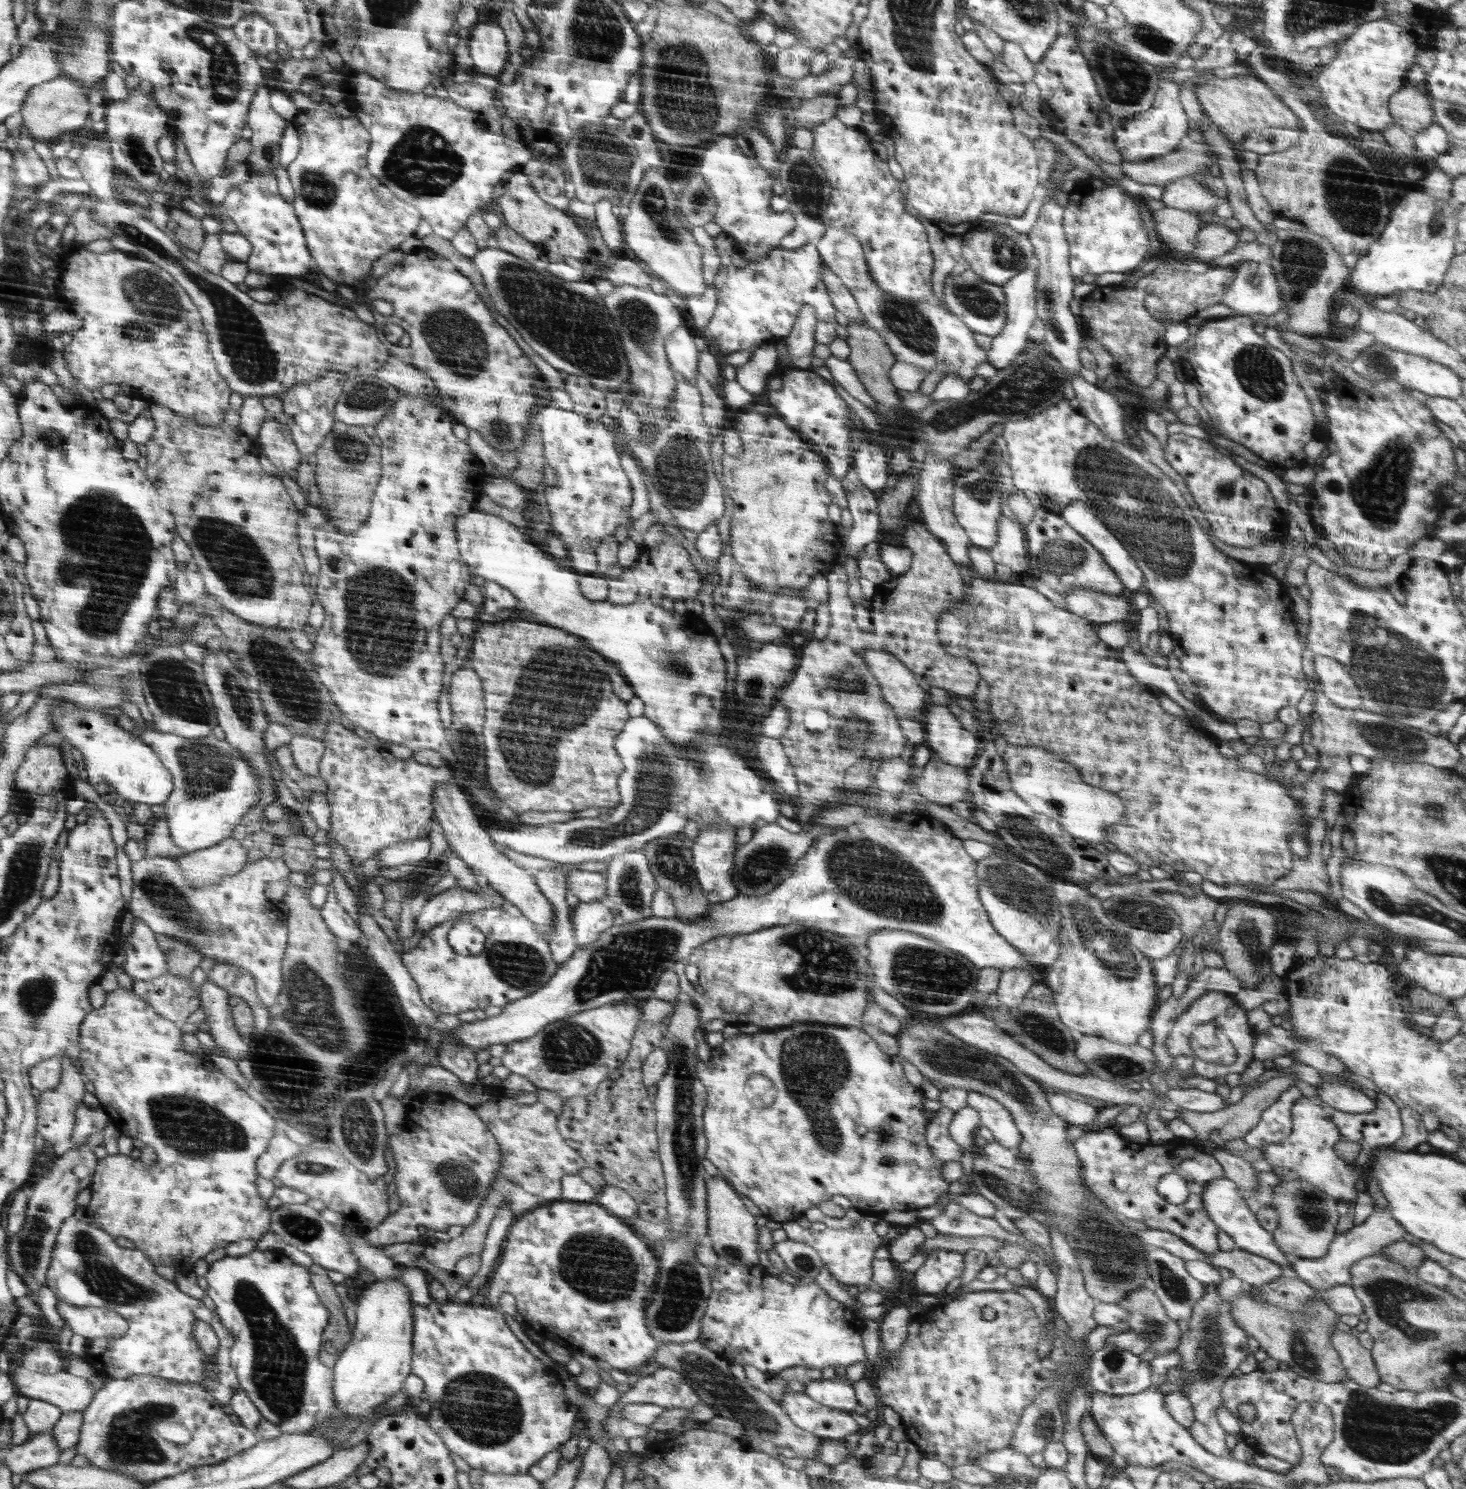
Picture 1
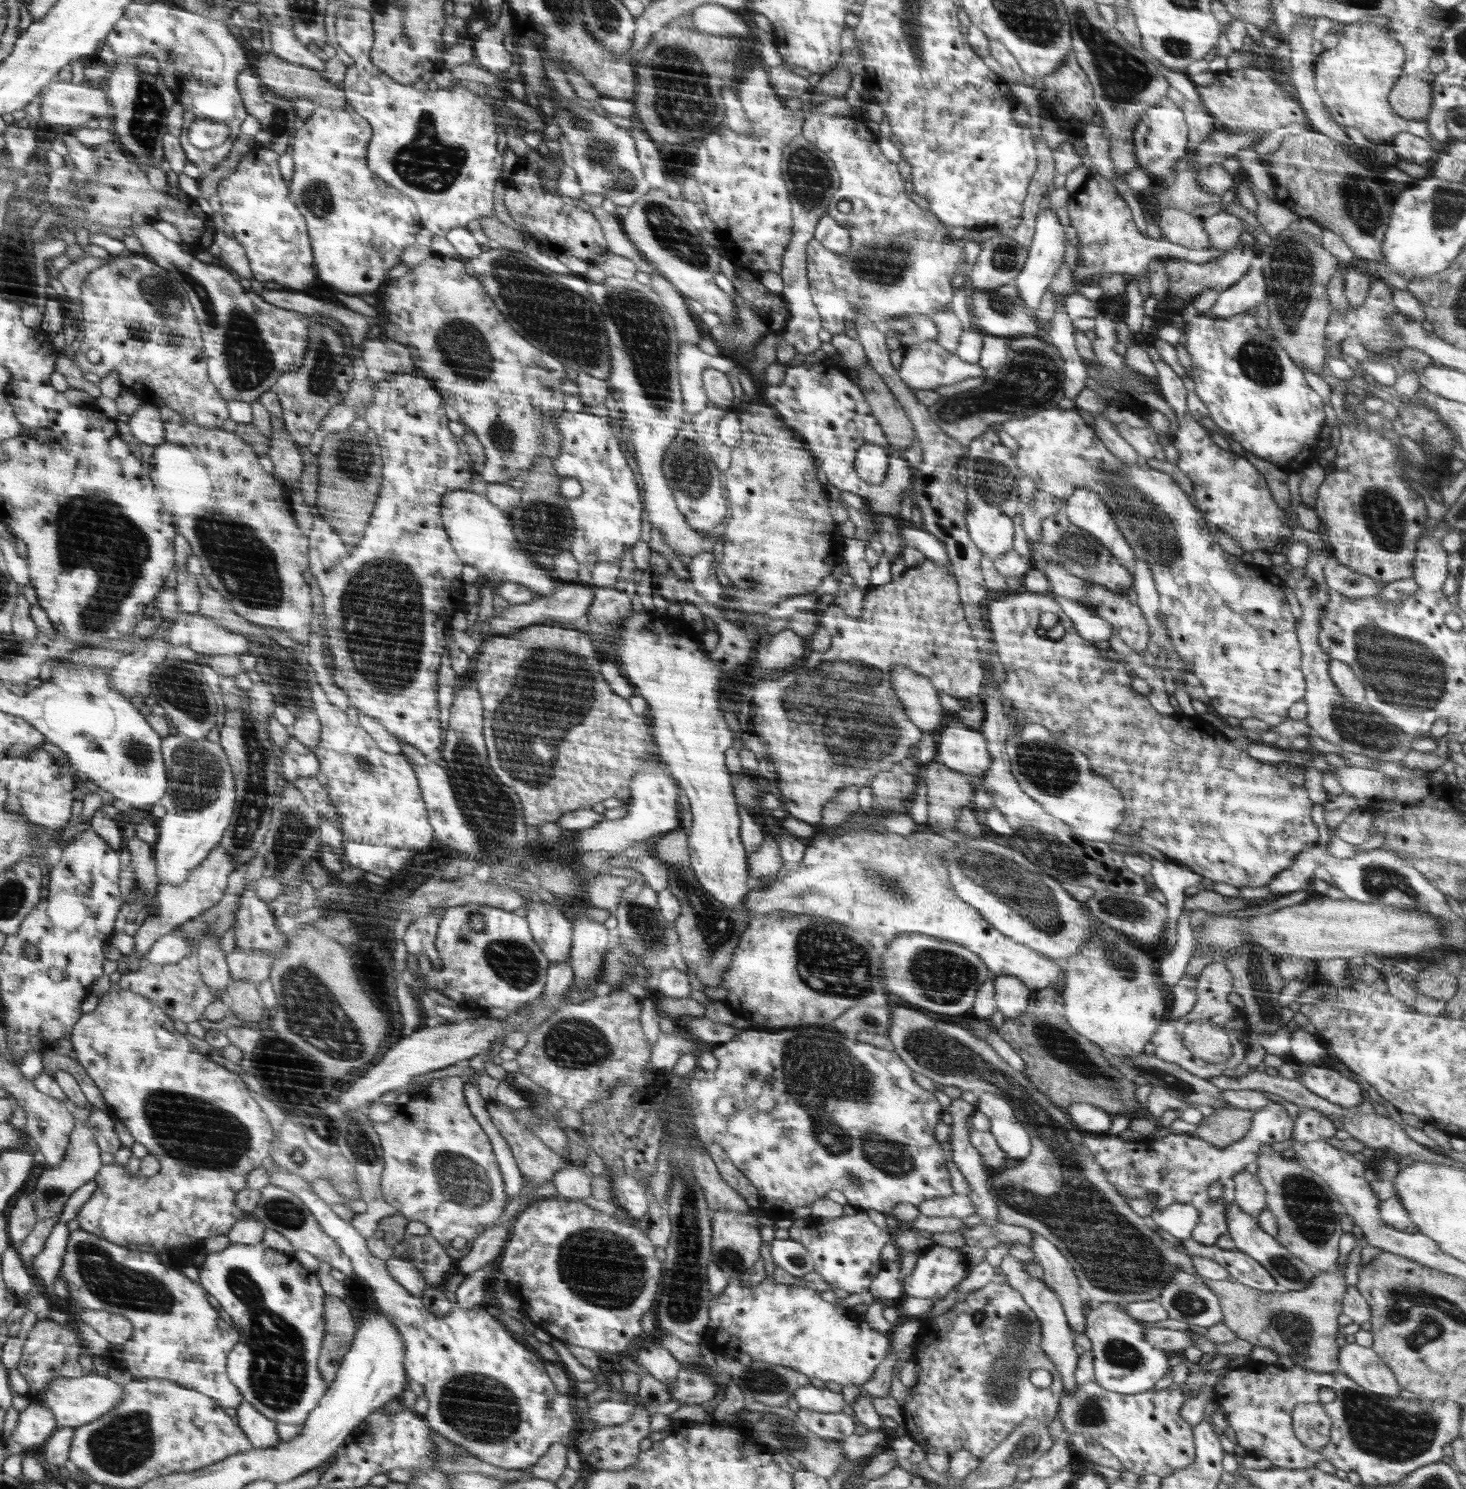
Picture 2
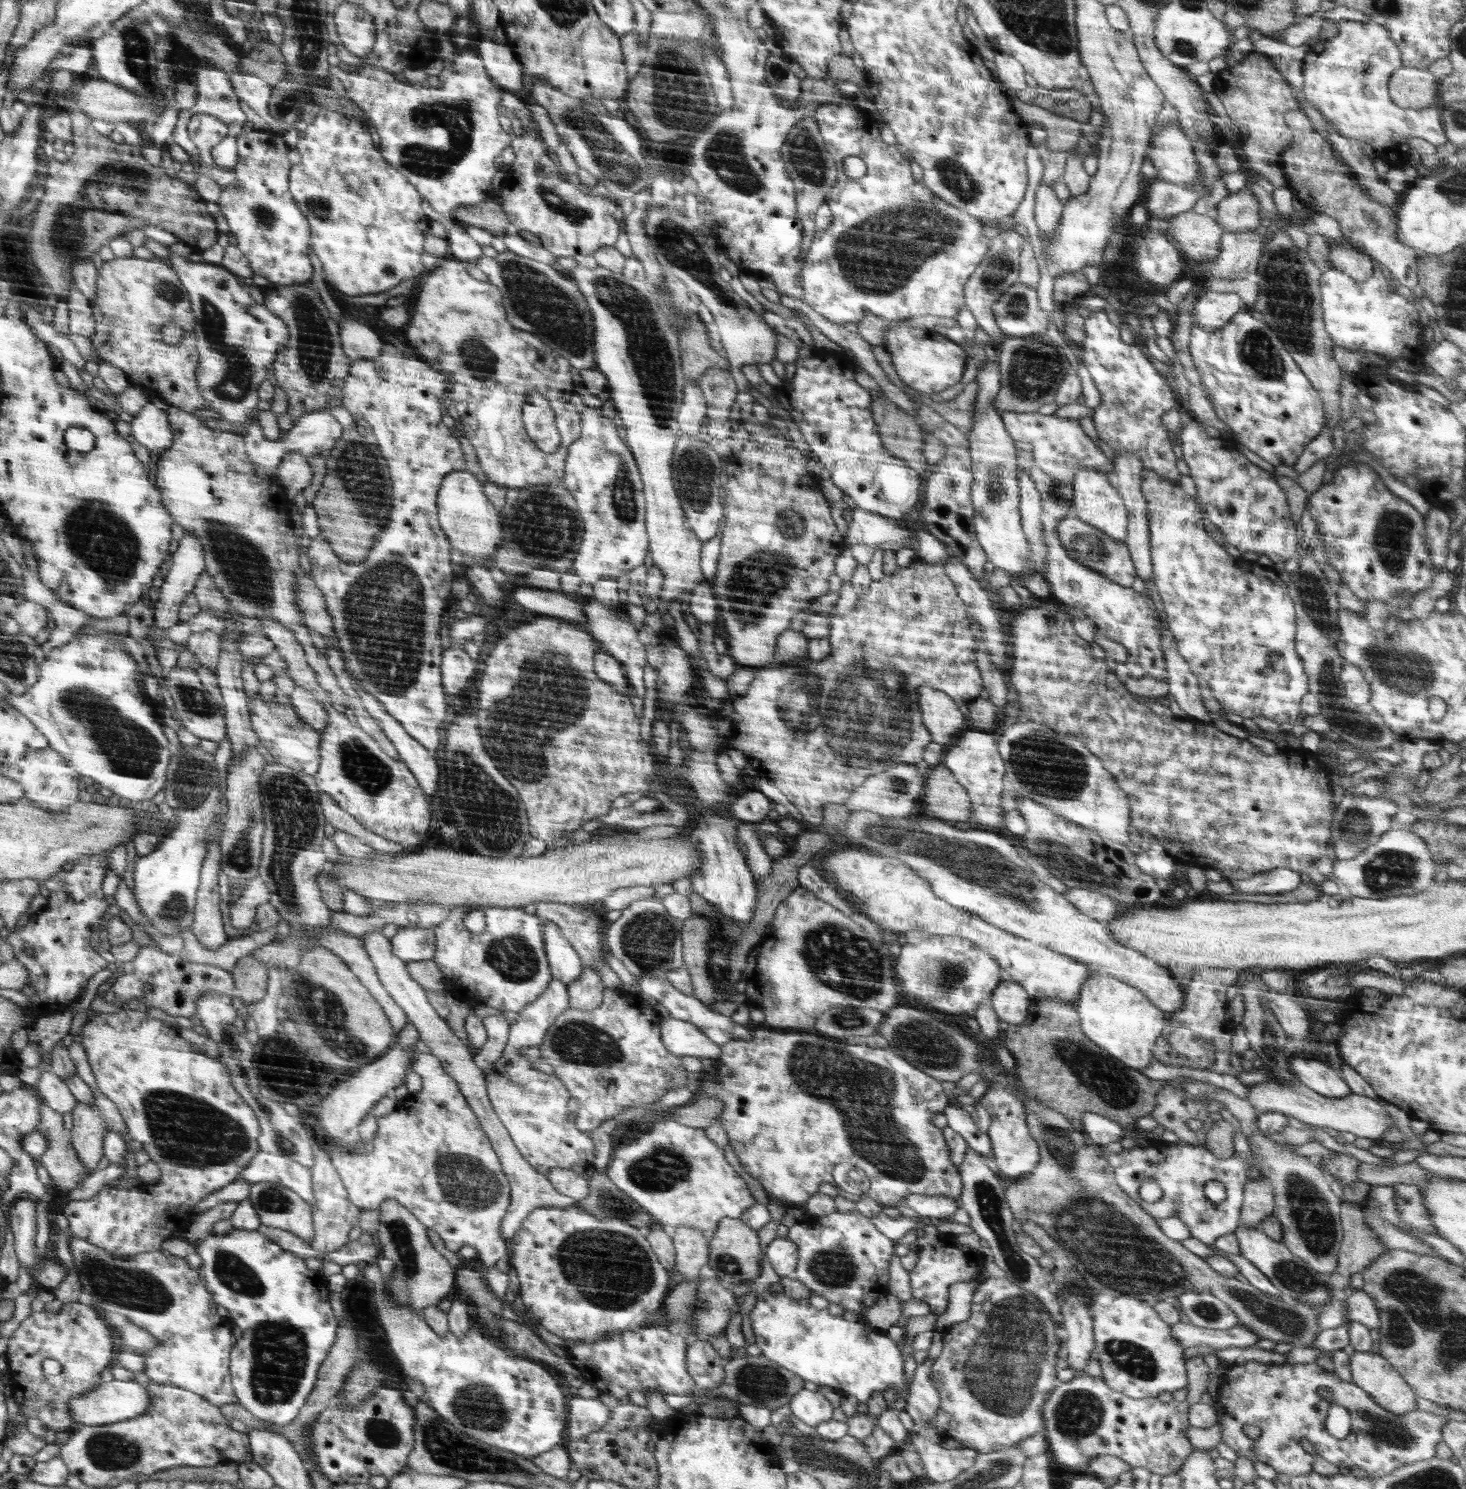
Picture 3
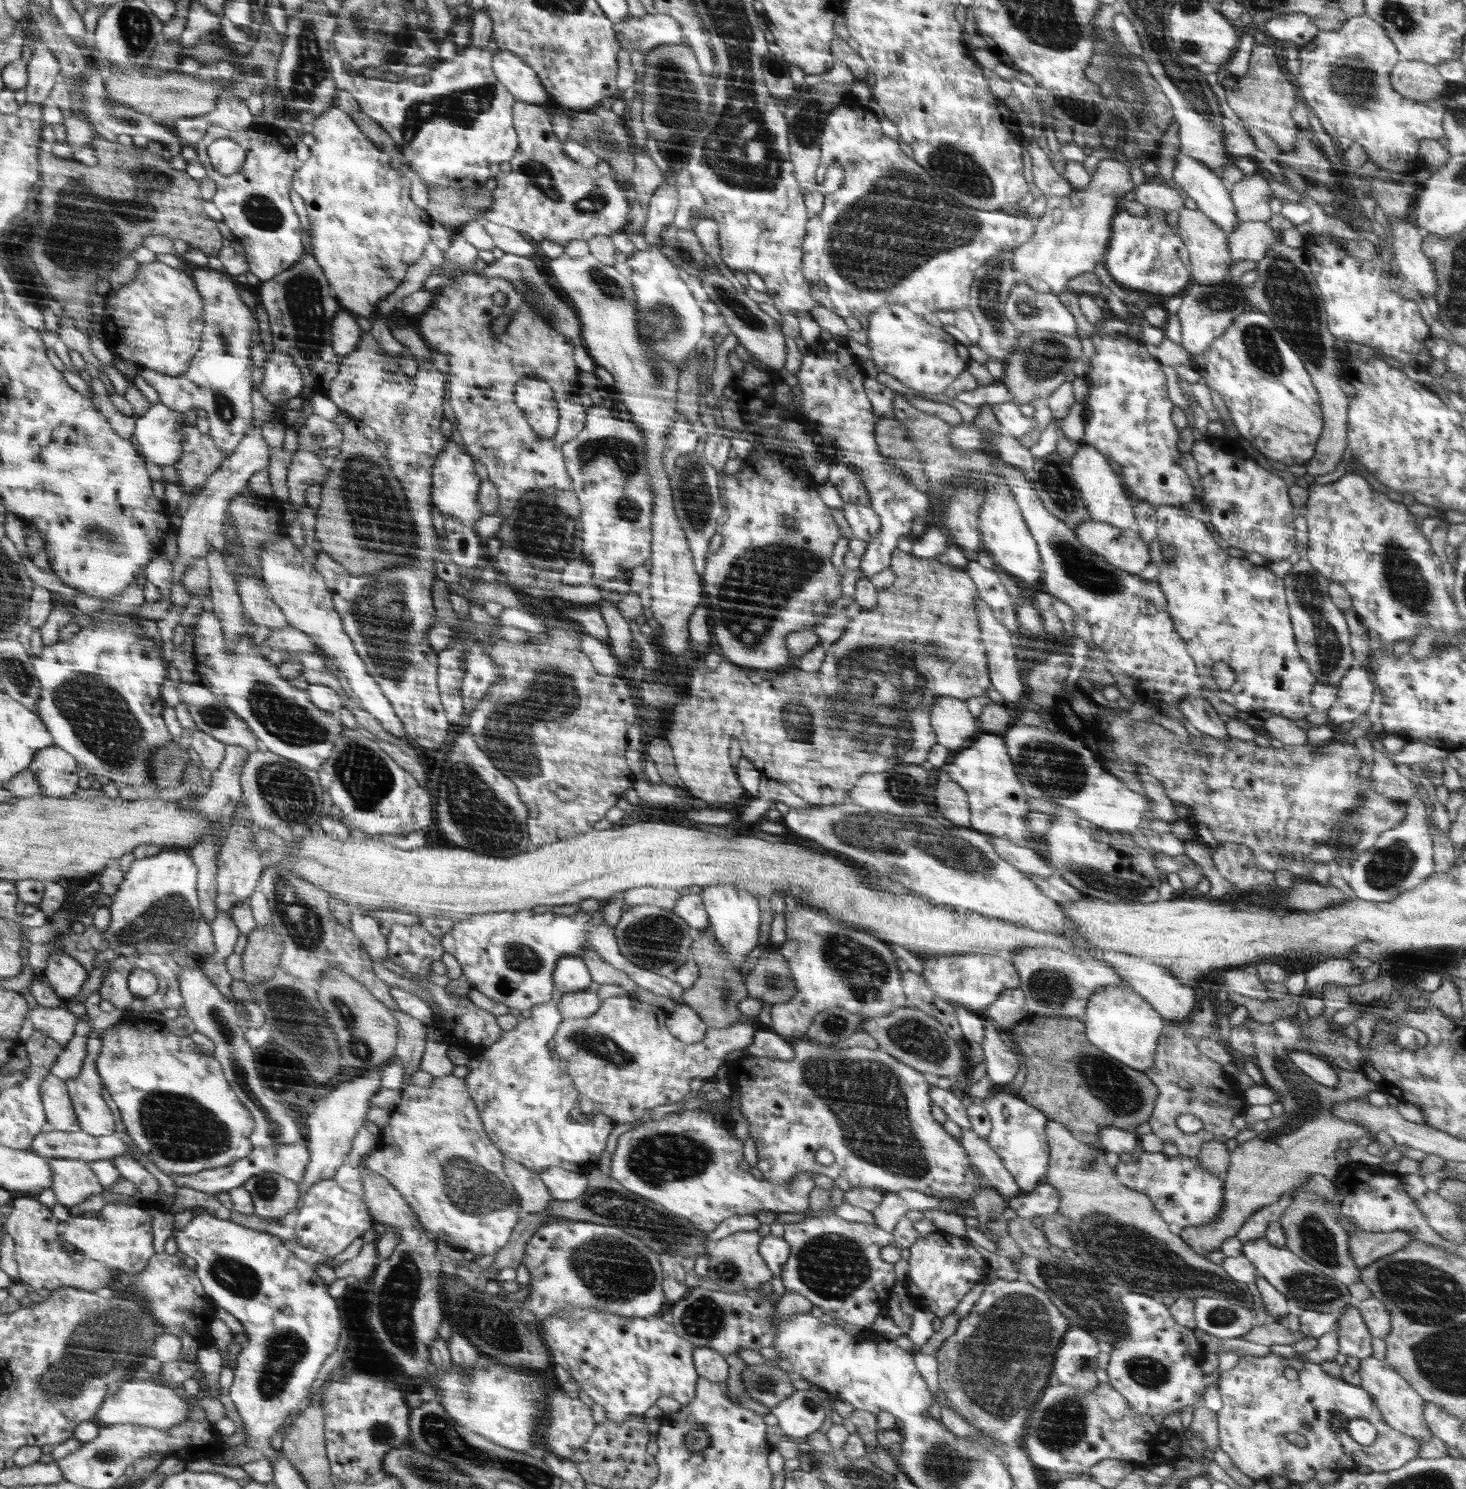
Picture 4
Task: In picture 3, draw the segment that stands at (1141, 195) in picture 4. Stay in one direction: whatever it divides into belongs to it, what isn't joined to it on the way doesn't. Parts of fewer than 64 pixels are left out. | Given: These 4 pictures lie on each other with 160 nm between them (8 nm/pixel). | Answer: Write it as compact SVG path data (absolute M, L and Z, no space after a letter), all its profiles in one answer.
M1157 181L1148 192L1147 212L1159 219L1167 219L1175 214L1192 211L1201 194L1196 187Z

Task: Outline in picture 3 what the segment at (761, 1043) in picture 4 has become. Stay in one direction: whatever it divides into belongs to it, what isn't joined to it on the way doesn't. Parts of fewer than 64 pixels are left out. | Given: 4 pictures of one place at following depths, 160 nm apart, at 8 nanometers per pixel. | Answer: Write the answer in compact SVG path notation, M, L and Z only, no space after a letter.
M645 974L644 976L639 976L636 980L640 988L640 994L646 993L652 996L654 1000L657 1000L657 1002L668 1009L670 1017L694 1023L694 1026L700 1027L710 1039L713 1039L720 1046L730 1041L751 1039L751 1026L736 1024L730 1017L712 1011L696 996L692 997L680 992L674 985L668 982L665 975L652 976L651 974Z

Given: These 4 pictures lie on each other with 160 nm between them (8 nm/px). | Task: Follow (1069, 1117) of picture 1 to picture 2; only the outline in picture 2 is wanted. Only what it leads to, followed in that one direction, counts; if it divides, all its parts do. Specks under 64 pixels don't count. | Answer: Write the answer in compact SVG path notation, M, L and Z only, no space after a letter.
M1072 1103L1066 1112L1084 1132L1096 1135L1108 1134L1113 1116L1100 1107L1088 1103Z

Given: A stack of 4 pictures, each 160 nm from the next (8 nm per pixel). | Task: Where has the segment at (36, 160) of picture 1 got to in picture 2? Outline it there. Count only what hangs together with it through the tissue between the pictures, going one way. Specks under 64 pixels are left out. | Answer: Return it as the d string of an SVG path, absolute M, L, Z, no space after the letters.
M8 125L3 134L6 141L6 152L15 170L23 174L25 166L36 150L36 135L30 128Z

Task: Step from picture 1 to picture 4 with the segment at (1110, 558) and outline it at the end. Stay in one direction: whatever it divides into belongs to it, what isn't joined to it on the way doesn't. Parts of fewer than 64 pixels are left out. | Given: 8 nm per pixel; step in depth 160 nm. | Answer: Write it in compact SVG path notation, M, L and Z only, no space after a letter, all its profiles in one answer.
M1082 442L1079 449L1069 462L1073 479L1081 492L1089 518L1093 521L1107 522L1118 529L1129 529L1134 526L1135 516L1129 491L1122 487L1116 471L1108 464L1108 458L1097 451L1092 445Z

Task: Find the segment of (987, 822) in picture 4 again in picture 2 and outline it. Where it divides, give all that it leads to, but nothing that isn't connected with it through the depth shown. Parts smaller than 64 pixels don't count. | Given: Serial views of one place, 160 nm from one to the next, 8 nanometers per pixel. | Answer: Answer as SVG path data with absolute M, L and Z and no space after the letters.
M954 715L948 717L936 738L935 761L968 776L970 782L978 782L992 762L986 739L980 732L959 723Z

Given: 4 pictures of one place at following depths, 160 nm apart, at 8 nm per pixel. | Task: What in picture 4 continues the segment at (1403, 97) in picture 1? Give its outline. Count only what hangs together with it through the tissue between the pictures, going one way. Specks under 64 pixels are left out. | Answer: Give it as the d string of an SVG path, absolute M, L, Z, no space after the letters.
M1399 60L1390 73L1395 92L1420 102L1438 99L1447 83L1435 65L1418 60Z

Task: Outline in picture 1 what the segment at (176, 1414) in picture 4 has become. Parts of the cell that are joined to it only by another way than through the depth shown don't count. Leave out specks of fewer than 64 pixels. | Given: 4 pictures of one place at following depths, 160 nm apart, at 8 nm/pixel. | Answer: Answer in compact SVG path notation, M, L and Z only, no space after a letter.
M18 1367L14 1373L14 1382L20 1395L31 1401L38 1399L54 1403L61 1408L62 1413L83 1412L96 1396L96 1390L87 1378L72 1375L68 1371L42 1374L40 1371Z

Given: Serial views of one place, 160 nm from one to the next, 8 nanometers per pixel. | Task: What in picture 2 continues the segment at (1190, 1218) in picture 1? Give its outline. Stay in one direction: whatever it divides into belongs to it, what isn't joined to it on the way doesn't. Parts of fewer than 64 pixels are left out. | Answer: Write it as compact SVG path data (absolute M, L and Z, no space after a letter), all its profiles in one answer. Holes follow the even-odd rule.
M1268 1101L1264 1108L1253 1113L1251 1129L1245 1137L1223 1149L1186 1133L1172 1133L1159 1139L1143 1137L1136 1141L1124 1141L1120 1136L1095 1136L1094 1133L1085 1132L1083 1145L1105 1170L1109 1183L1114 1185L1128 1207L1138 1216L1148 1221L1154 1211L1162 1211L1174 1203L1190 1204L1198 1210L1198 1223L1190 1237L1202 1245L1215 1245L1222 1234L1228 1233L1226 1206L1234 1201L1235 1174L1251 1162L1254 1163L1265 1144L1291 1138L1294 1123L1282 1104ZM1212 1182L1219 1182L1223 1186L1220 1200L1215 1201L1208 1194L1208 1186ZM1151 1192L1157 1194L1155 1203L1148 1200Z

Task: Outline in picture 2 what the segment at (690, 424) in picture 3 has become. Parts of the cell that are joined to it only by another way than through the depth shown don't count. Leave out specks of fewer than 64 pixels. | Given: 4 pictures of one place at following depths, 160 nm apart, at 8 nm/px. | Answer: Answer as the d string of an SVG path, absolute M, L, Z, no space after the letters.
M681 343L677 352L677 367L680 371L681 394L684 396L685 420L704 410L708 395L703 386L702 373L715 368L720 372L735 372L738 360L722 355L704 353L697 345Z

